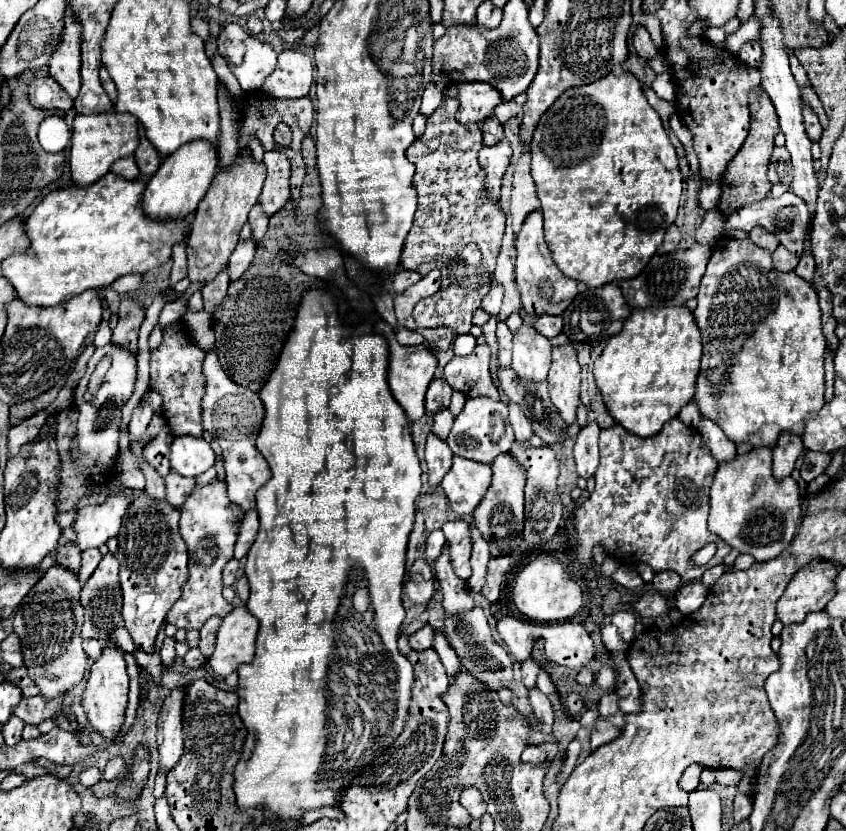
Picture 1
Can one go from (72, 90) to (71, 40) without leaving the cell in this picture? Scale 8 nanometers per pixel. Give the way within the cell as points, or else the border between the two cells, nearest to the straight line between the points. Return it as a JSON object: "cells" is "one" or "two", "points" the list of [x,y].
{"cells":"one","points":[[68,65]]}

